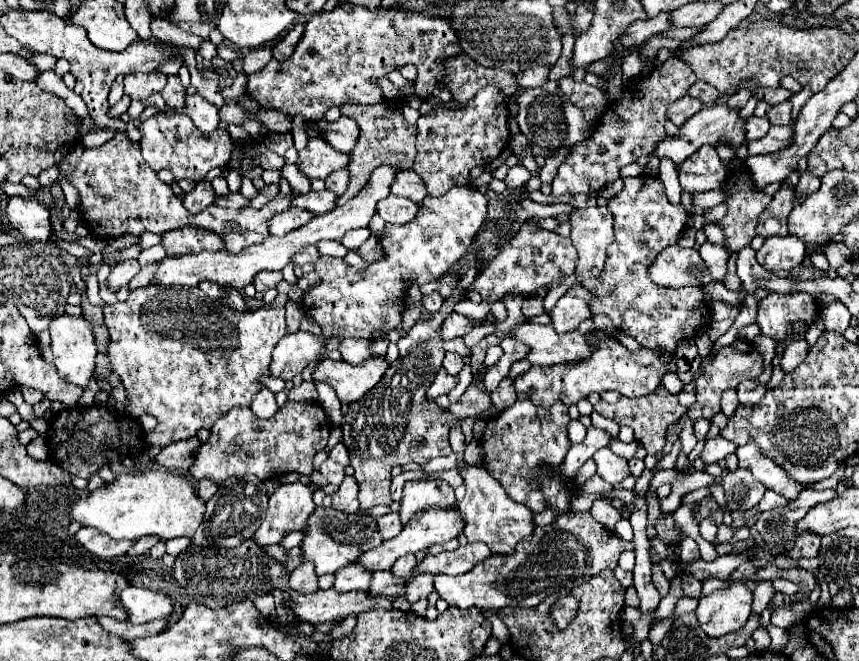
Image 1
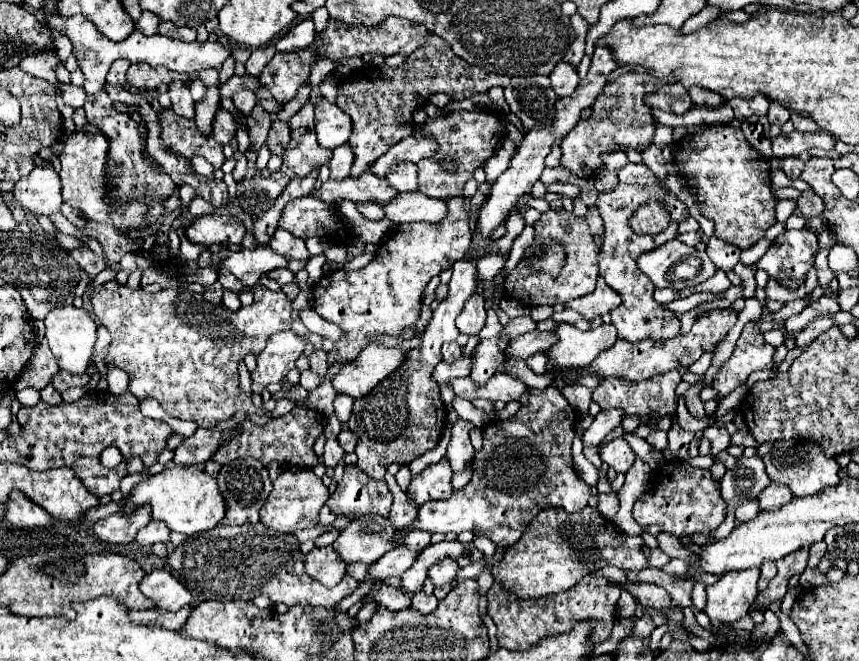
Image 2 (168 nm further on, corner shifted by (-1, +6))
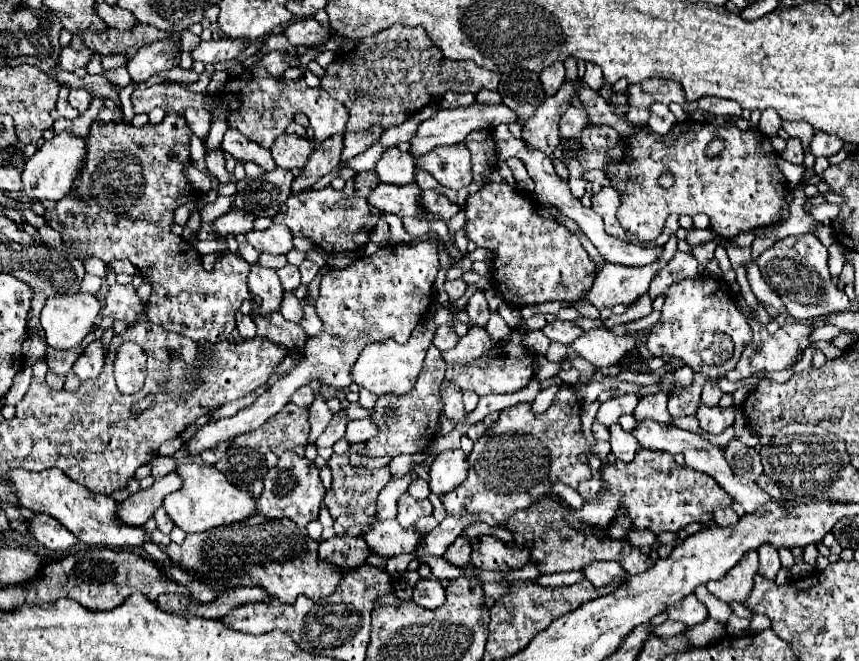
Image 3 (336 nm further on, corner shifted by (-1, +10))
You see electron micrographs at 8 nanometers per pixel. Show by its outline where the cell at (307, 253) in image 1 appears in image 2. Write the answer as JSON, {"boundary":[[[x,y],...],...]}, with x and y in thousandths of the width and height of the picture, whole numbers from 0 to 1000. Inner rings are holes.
{"boundary":[[[321,345],[321,351],[314,360],[312,372],[321,384],[328,384],[333,393],[359,393],[361,390],[361,381],[356,378],[354,363],[352,360],[342,360],[338,351],[333,351],[328,345]]]}

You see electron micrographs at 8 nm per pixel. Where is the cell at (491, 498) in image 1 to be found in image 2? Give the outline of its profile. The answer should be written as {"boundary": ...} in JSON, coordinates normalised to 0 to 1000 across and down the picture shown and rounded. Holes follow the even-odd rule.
{"boundary":[[[533,632],[526,641],[526,651],[524,651],[526,663],[522,672],[519,693],[526,702],[529,714],[538,711],[542,702],[549,702],[549,690],[552,690],[552,678],[547,672],[547,651],[549,648],[552,648],[552,641],[545,635],[538,635],[538,632]]]}

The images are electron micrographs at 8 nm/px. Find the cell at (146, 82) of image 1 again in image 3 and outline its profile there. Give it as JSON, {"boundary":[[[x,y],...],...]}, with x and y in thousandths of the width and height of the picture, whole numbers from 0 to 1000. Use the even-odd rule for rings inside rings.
{"boundary":[[[186,61],[161,76],[161,82],[149,91],[147,103],[156,124],[170,124],[175,115],[191,106],[200,106],[210,94],[210,70],[198,61]]]}

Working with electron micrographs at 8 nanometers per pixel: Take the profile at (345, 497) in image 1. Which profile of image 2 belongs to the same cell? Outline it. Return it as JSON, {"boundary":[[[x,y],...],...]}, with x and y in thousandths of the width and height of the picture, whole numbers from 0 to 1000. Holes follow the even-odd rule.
{"boundary":[[[407,702],[400,708],[398,726],[380,762],[391,781],[419,784],[440,778],[452,784],[456,747],[447,726],[431,726],[414,702]]]}

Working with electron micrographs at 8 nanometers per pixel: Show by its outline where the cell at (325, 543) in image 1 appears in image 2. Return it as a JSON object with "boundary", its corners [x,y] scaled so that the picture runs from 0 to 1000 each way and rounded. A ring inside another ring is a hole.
{"boundary":[[[424,781],[410,787],[398,805],[396,814],[386,823],[400,850],[426,850],[433,853],[445,844],[452,832],[468,823],[468,814],[461,817],[463,799],[459,799],[445,781]]]}

